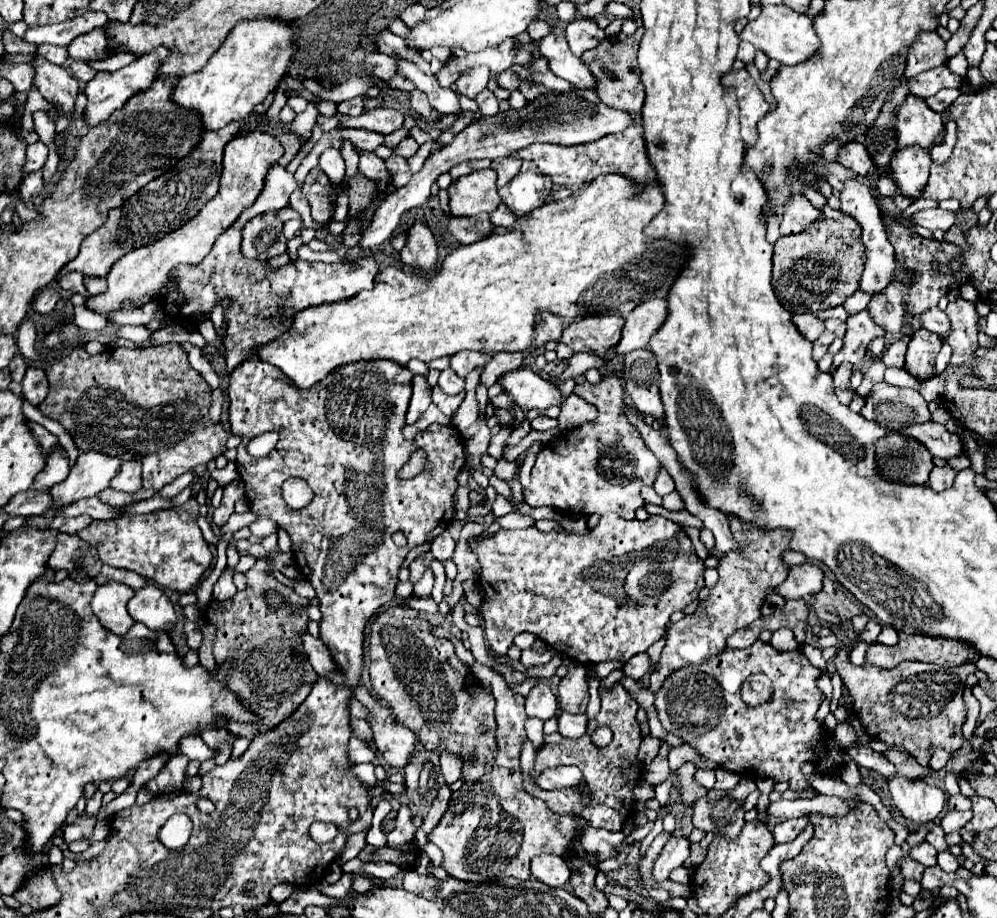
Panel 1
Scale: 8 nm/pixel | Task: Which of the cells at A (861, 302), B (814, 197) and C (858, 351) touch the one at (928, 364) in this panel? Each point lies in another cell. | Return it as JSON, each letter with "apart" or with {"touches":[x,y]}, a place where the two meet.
{"A":"apart","B":"apart","C":"apart"}

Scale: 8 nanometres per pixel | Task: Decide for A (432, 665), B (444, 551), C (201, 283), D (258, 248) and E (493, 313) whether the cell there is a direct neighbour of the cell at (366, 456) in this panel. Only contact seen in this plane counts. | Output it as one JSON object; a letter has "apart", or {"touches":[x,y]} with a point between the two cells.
{"A":{"touches":[373,614]},"B":{"touches":[438,533]},"C":{"touches":[240,363]},"D":"apart","E":{"touches":[329,374]}}

